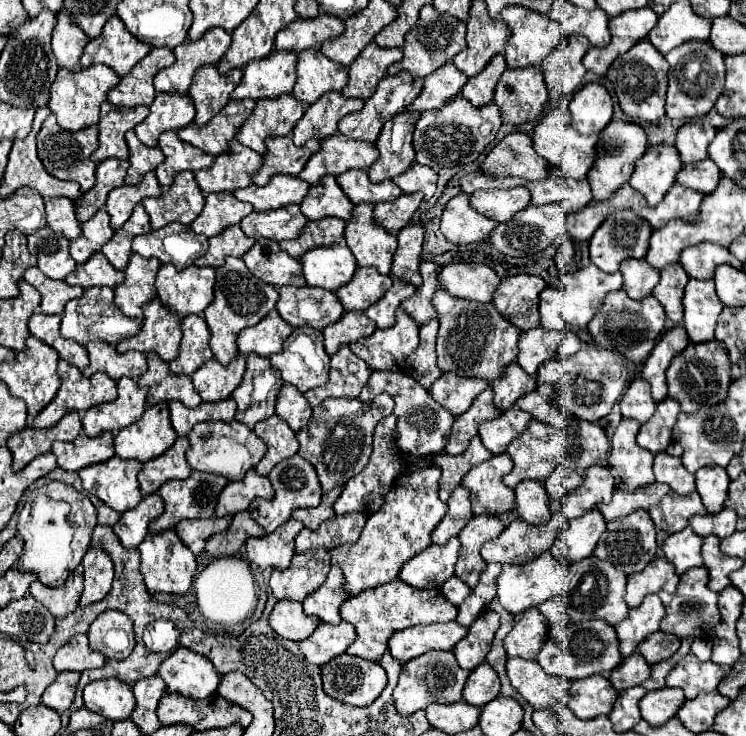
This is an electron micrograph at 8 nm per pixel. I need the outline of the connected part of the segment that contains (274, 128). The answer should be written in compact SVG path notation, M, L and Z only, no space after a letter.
M289 93L275 99L259 99L253 115L241 125L235 139L257 153L265 153L263 141L289 135L295 123L303 117L303 111L303 103Z

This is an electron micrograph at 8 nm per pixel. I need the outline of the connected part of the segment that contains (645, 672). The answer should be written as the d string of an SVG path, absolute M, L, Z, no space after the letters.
M631 653L631 657L623 657L623 661L611 671L609 681L617 691L625 691L629 687L641 685L649 677L651 669L641 653Z

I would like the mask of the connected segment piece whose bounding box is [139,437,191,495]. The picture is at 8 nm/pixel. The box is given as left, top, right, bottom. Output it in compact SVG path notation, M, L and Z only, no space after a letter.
M179 437L169 451L165 451L163 455L159 455L143 465L143 469L139 473L139 485L141 485L143 495L157 491L167 481L189 477L191 467L187 465L187 459L185 459L187 449L189 449L187 437Z

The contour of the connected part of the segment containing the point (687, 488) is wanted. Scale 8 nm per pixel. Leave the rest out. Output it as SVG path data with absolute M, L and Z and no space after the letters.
M667 453L655 455L653 471L657 483L667 483L681 497L687 497L695 491L695 475L691 475L677 457L671 457Z

